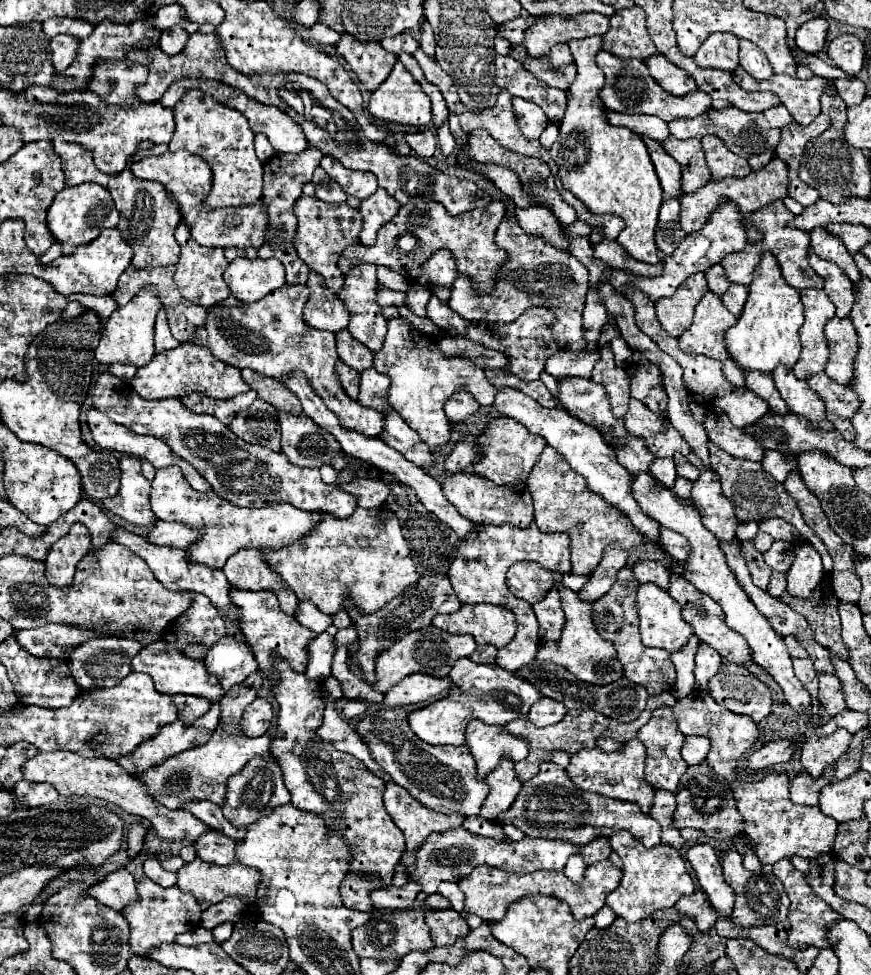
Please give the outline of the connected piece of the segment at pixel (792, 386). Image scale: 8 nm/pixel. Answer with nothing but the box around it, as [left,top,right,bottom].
[773,368,833,432]

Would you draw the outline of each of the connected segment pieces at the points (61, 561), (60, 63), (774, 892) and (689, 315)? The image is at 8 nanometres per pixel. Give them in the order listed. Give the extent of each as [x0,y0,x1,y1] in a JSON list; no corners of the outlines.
[[45,522,91,588],[51,34,79,72],[723,848,789,926],[655,272,707,336]]

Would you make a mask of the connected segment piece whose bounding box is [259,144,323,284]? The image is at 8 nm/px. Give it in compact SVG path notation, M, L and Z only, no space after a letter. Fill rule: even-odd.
M307 146L299 154L275 154L271 160L265 162L265 184L263 184L263 206L267 210L269 222L265 230L265 244L259 248L259 258L277 258L285 264L287 270L287 284L305 284L309 276L309 266L299 258L295 250L295 236L297 236L297 218L293 214L295 200L303 194L301 186L311 182L313 170L319 166L323 154L315 146Z

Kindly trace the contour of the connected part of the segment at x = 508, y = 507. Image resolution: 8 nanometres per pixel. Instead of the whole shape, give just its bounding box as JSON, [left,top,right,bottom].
[443,472,535,528]

